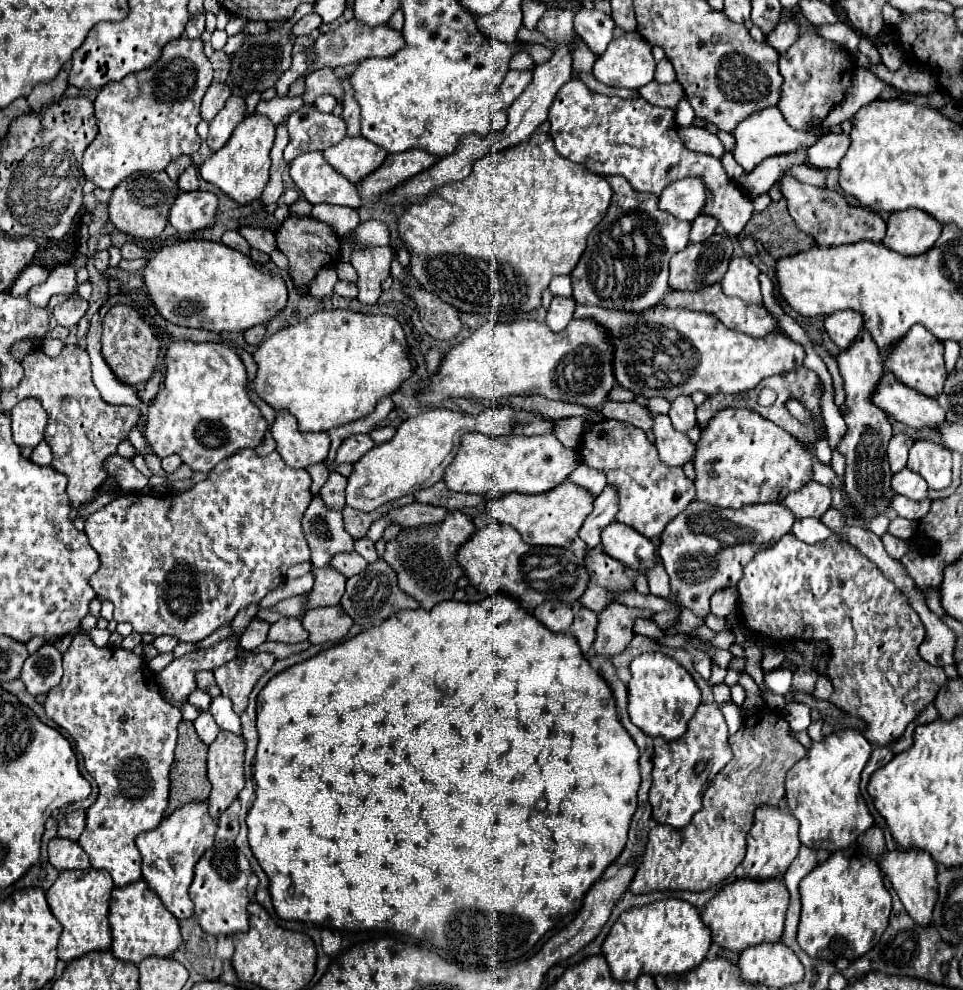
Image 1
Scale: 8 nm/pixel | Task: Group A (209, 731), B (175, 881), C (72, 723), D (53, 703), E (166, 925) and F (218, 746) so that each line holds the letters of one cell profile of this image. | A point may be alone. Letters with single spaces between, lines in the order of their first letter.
A
B
C D
E
F

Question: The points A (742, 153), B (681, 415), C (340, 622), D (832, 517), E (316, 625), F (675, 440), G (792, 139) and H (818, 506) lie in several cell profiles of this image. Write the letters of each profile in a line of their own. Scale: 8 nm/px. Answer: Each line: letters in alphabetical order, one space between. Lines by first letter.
A G
B
C E
D
F
H

